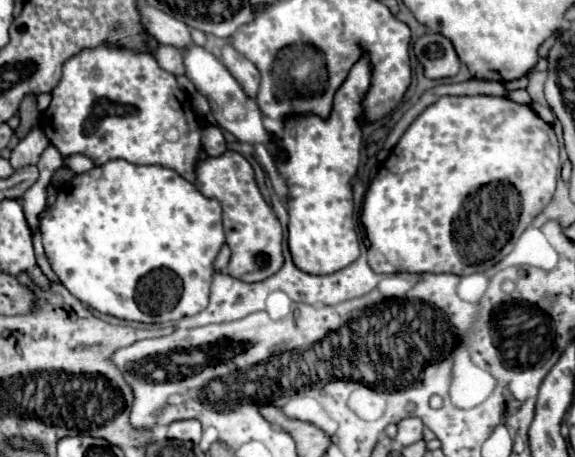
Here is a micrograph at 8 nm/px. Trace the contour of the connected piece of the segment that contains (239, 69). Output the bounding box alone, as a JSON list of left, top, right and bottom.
[222,44,260,98]

